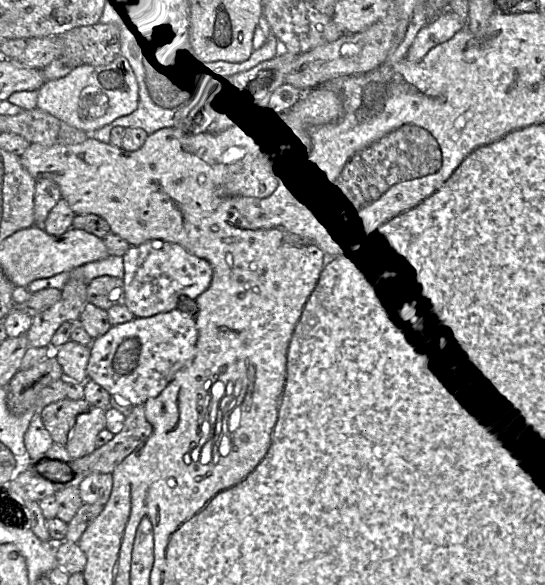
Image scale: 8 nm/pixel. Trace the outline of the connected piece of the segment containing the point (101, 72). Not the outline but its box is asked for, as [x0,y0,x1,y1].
[37,51,139,132]

